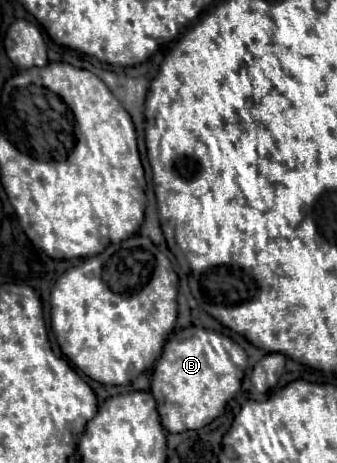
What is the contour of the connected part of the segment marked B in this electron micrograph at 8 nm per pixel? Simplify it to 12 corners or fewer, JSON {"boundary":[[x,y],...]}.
{"boundary":[[175,332],[151,392],[165,430],[211,424],[241,388],[245,351]]}

